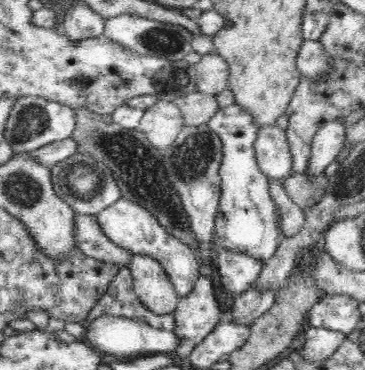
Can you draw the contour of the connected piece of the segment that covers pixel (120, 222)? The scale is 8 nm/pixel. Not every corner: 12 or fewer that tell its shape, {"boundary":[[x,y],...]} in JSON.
{"boundary":[[121,197],[97,214],[103,233],[157,260],[177,300],[201,263],[148,209]]}

